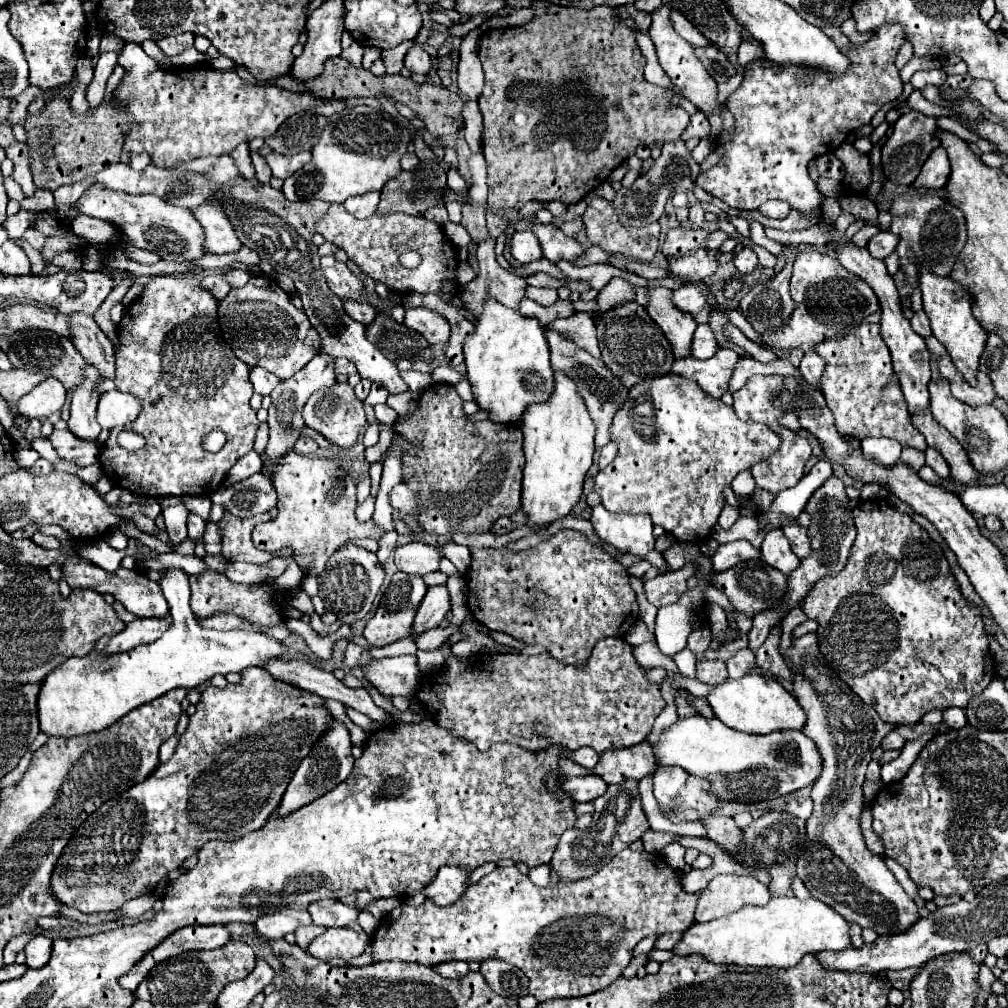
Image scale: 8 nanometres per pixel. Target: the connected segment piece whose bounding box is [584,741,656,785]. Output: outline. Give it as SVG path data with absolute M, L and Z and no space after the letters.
M642 741L636 747L612 749L602 753L598 765L592 771L584 769L584 775L588 773L600 775L610 785L610 783L622 783L626 779L642 781L654 771L656 771L656 765L652 759L652 747Z

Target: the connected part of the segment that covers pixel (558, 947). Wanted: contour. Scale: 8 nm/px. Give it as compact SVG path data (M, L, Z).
M632 849L620 851L610 863L598 873L578 881L562 881L548 887L536 887L528 875L520 873L518 867L500 869L496 867L490 875L484 875L478 883L470 885L466 893L454 905L440 907L434 901L424 901L420 907L402 903L398 909L388 913L374 937L372 937L372 959L378 961L412 961L426 967L434 967L448 961L486 961L502 959L522 969L530 979L530 995L538 1001L558 997L582 997L606 989L616 981L632 959L632 951L640 939L658 933L686 931L694 923L694 909L698 895L688 895L680 885L682 873L674 871L662 857L656 859L652 853L638 853Z

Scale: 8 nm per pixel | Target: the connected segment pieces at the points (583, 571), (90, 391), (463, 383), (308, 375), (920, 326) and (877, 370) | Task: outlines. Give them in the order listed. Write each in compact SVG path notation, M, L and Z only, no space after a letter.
M562 529L532 549L470 549L472 565L466 577L468 609L474 619L490 631L502 631L528 645L544 645L552 657L564 665L590 657L596 641L604 637L624 637L638 619L636 593L630 587L626 567L604 549L588 543L586 535L574 529Z
M86 365L82 375L84 379L80 387L72 391L68 429L80 439L96 439L102 431L96 421L96 405L100 401L100 393L96 391L96 387L102 383L102 377L94 365Z
M466 376L462 380L460 380L454 387L458 395L460 395L460 397L462 397L464 401L475 402L473 393L471 390L471 385Z
M318 353L304 369L296 371L290 379L280 381L280 385L272 391L272 407L268 409L268 427L270 427L270 439L268 447L264 451L264 459L268 465L274 465L278 457L284 453L290 453L294 449L294 441L300 437L300 431L306 427L302 421L302 407L308 401L312 393L316 393L322 387L332 387L336 383L334 375L334 357L326 353Z
M916 311L914 317L910 319L910 323L912 323L912 329L914 329L918 335L922 335L922 337L932 335L932 331L930 331L930 321L928 321L928 317L926 317L924 311Z
M880 323L860 325L856 331L838 341L818 343L814 351L826 359L820 383L840 435L858 439L890 437L902 447L926 451L926 439L910 423L910 413L904 405L900 383L892 369L890 351L880 337Z

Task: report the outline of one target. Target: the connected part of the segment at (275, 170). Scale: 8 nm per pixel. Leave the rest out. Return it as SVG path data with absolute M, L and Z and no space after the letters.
M272 151L270 155L266 155L266 163L272 169L272 177L278 177L282 181L288 179L300 167L304 167L308 161L310 161L310 151L302 151L298 155L280 155Z

